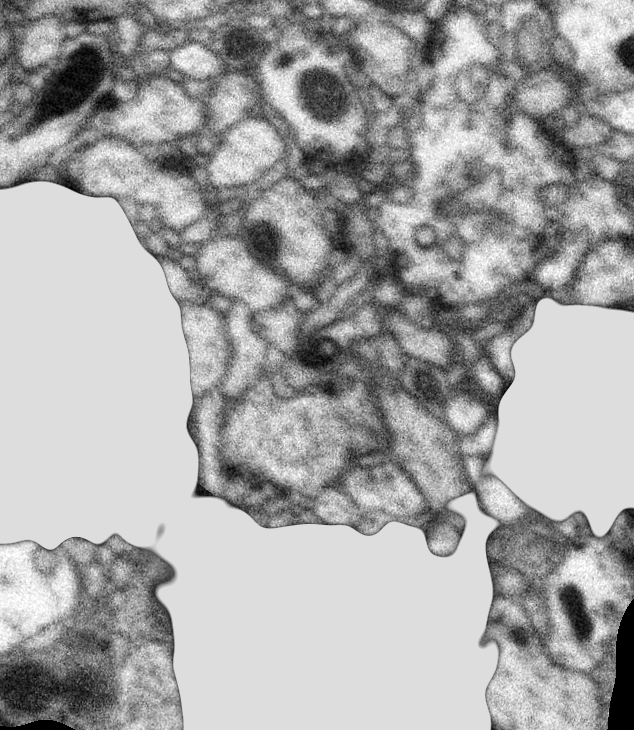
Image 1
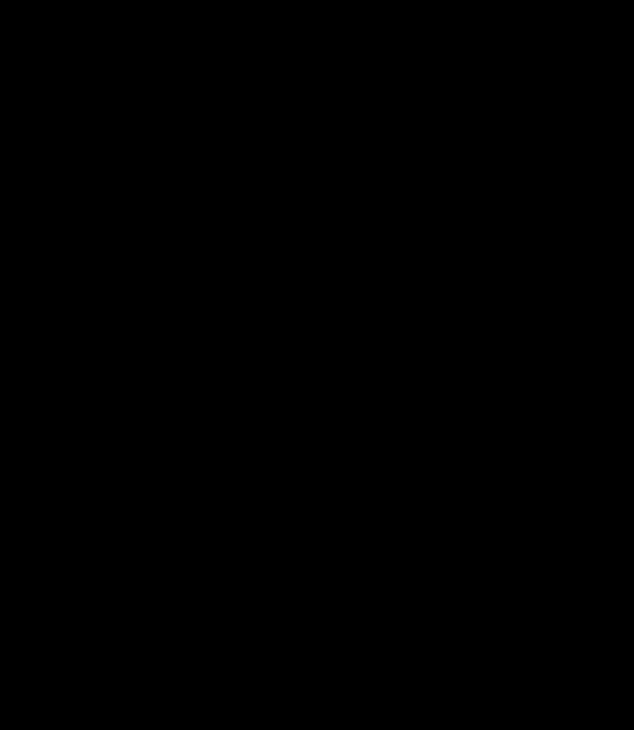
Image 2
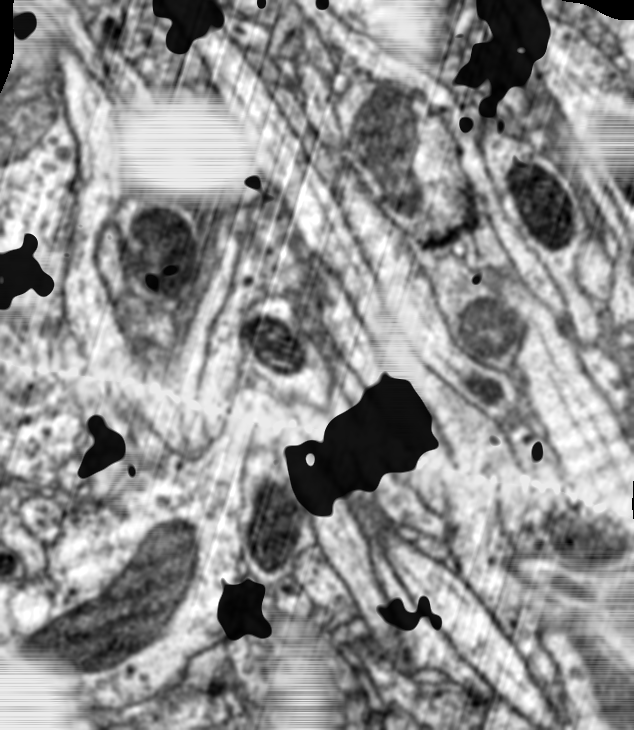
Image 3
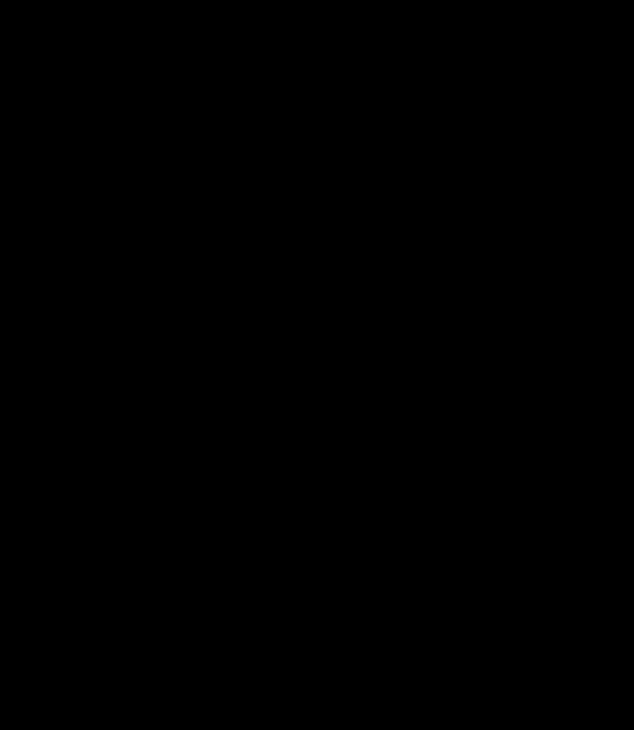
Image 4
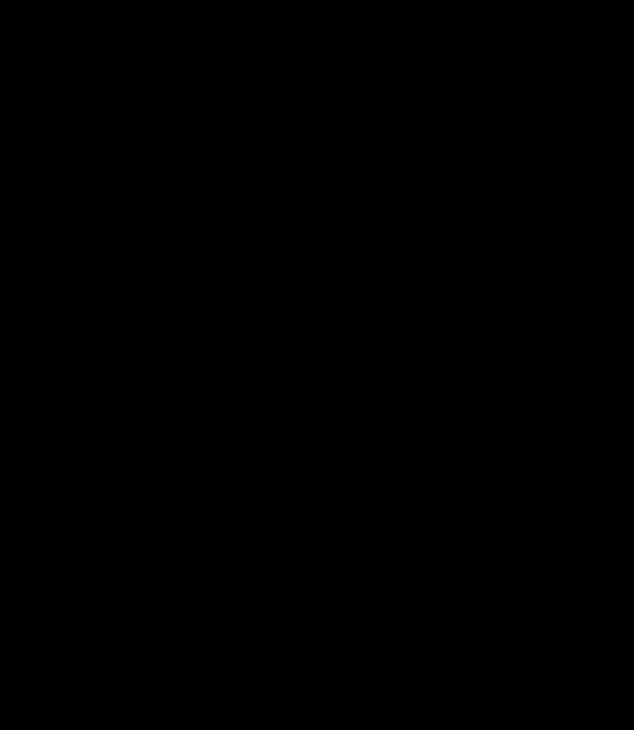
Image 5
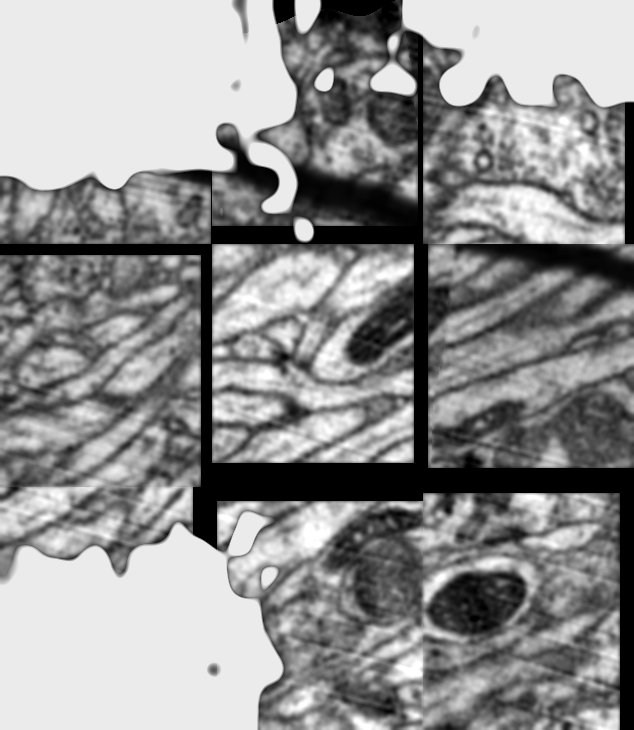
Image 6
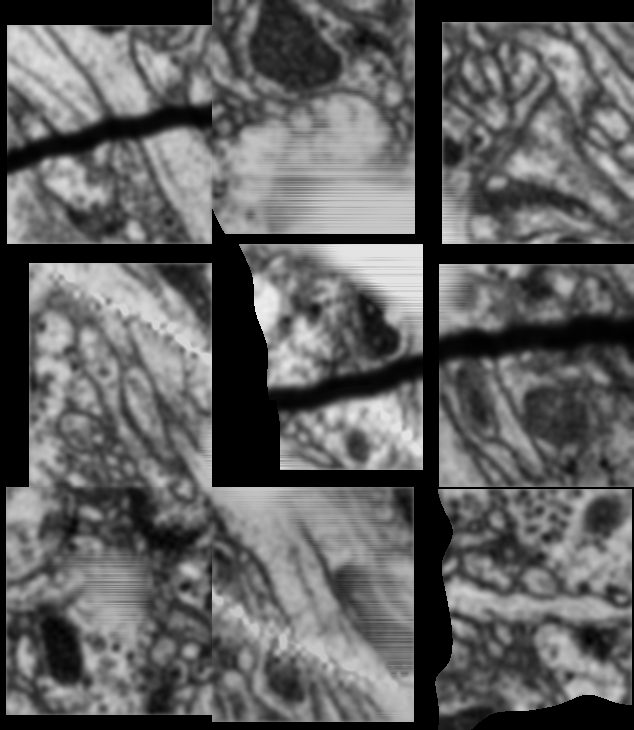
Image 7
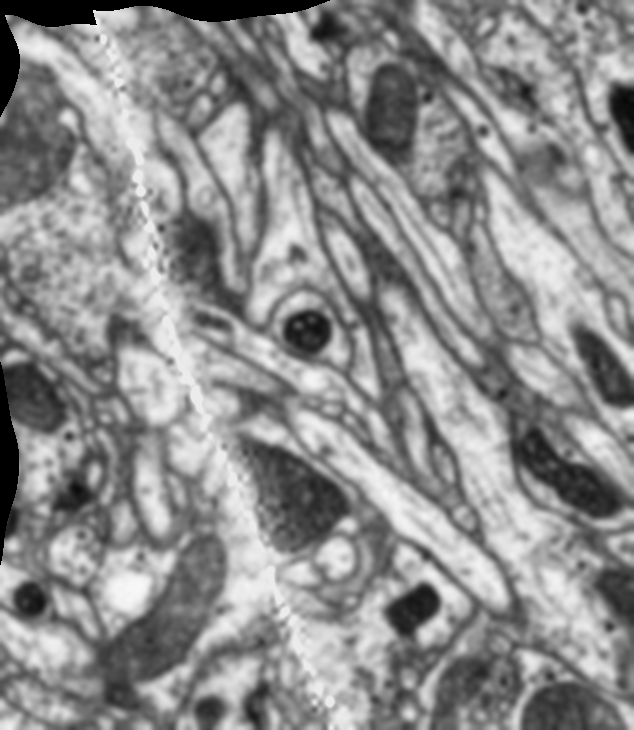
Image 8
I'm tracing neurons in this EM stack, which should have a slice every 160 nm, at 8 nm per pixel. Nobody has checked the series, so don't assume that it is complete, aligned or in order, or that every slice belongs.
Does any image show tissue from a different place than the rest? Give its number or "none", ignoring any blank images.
1

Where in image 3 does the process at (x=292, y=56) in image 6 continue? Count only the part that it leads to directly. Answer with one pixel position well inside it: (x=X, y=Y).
(x=33, y=553)

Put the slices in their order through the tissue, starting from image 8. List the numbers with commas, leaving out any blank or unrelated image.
8, 3, 6, 7

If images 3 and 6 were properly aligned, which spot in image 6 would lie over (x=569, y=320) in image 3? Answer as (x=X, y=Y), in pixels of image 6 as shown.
(x=384, y=661)

